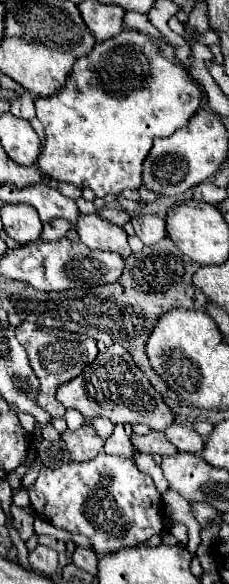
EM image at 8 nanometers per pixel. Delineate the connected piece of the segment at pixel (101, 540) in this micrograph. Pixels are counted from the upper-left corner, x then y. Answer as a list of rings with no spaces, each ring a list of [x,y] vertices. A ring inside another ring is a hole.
[[[101,452],[89,462],[69,462],[61,468],[41,466],[37,480],[27,488],[31,506],[39,516],[45,516],[53,526],[69,530],[71,534],[83,534],[91,540],[97,554],[111,554],[121,548],[133,548],[149,540],[153,534],[165,532],[165,516],[161,512],[161,494],[155,488],[149,474],[143,474],[131,458],[109,456]]]

